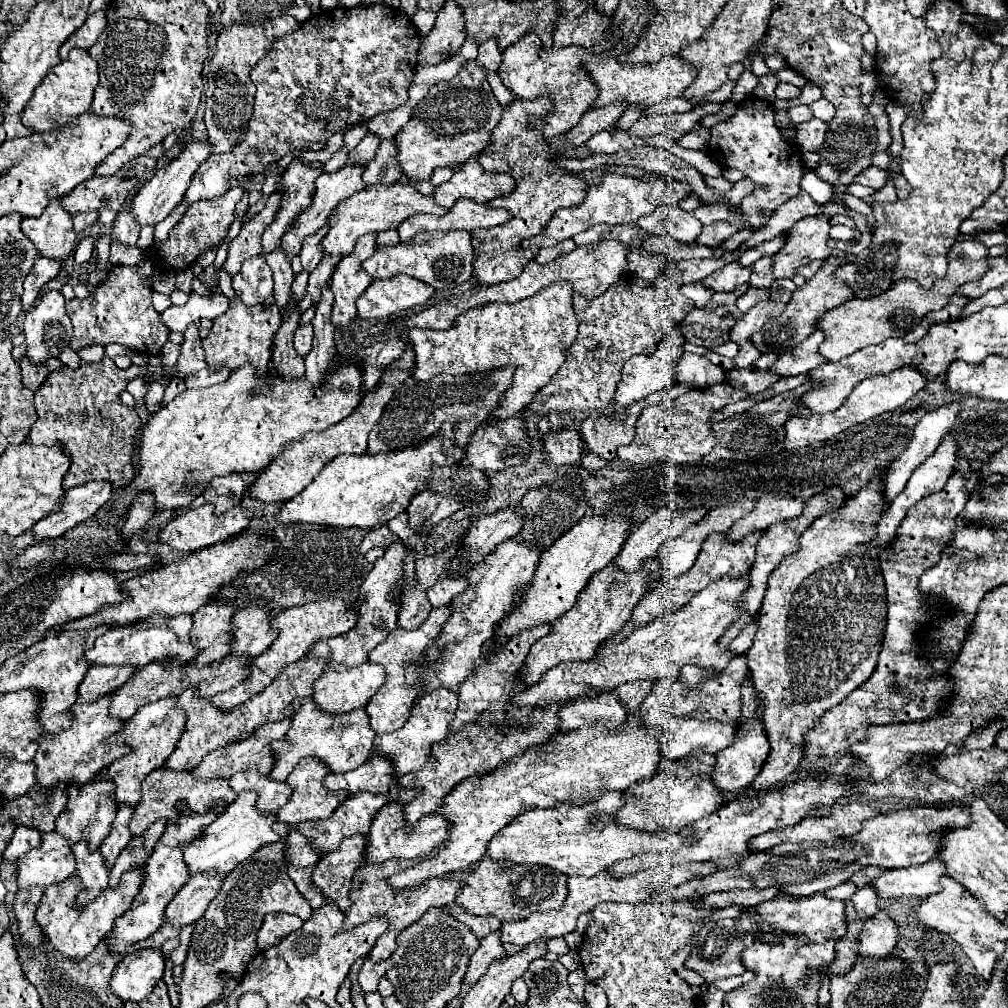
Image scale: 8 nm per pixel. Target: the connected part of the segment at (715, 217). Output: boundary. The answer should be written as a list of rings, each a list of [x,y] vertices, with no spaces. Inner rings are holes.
[[[717,201],[717,203],[703,203],[697,211],[695,211],[697,219],[703,223],[703,225],[711,225],[715,221],[721,221],[721,219],[727,219],[729,215],[729,205],[723,203],[723,201]]]

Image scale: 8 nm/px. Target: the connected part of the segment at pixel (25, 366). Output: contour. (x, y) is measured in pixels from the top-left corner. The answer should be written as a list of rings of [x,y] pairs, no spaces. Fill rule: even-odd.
[[[23,355],[17,365],[21,367],[21,375],[23,375],[23,383],[31,389],[31,391],[37,391],[43,381],[47,379],[47,375],[57,369],[61,365],[61,361],[57,357],[49,357],[45,363],[29,363],[29,357]]]

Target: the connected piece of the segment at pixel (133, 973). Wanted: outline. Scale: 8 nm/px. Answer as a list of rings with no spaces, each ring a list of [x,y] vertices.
[[[139,949],[123,957],[115,967],[111,987],[121,1001],[145,999],[165,971],[165,955],[161,949]]]

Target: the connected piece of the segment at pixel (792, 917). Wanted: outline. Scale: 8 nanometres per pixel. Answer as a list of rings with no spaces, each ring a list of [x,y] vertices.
[[[815,893],[811,897],[791,897],[791,895],[777,895],[771,901],[765,901],[755,907],[757,915],[771,923],[773,931],[779,933],[801,933],[813,941],[827,941],[827,939],[841,939],[847,931],[845,919],[845,905],[839,899],[829,899],[825,893]]]

